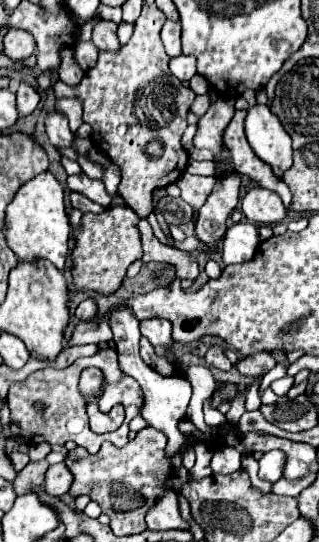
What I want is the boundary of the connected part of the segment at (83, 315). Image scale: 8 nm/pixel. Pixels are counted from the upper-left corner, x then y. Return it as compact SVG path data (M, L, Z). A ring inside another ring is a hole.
M85 299L83 303L79 303L79 307L77 307L75 315L77 315L79 319L85 319L85 321L89 321L89 319L95 319L95 317L99 315L95 299Z

